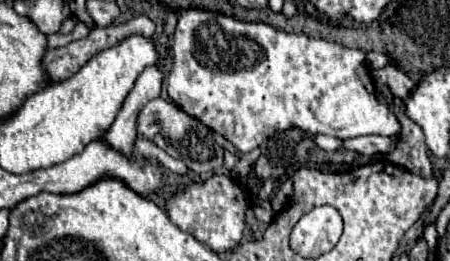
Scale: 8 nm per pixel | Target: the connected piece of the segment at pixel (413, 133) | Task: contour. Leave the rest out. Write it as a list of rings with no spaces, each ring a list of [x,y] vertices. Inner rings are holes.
[[[401,99],[393,101],[393,113],[401,123],[401,135],[397,139],[395,149],[387,153],[387,159],[421,177],[433,177],[433,163],[427,155],[427,145],[421,127],[405,115],[405,103]]]

